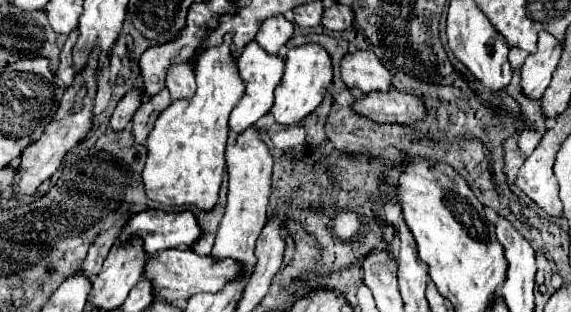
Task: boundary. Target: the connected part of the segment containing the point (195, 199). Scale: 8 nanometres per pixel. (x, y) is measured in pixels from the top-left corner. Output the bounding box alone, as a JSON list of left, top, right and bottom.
[143,35,245,209]

